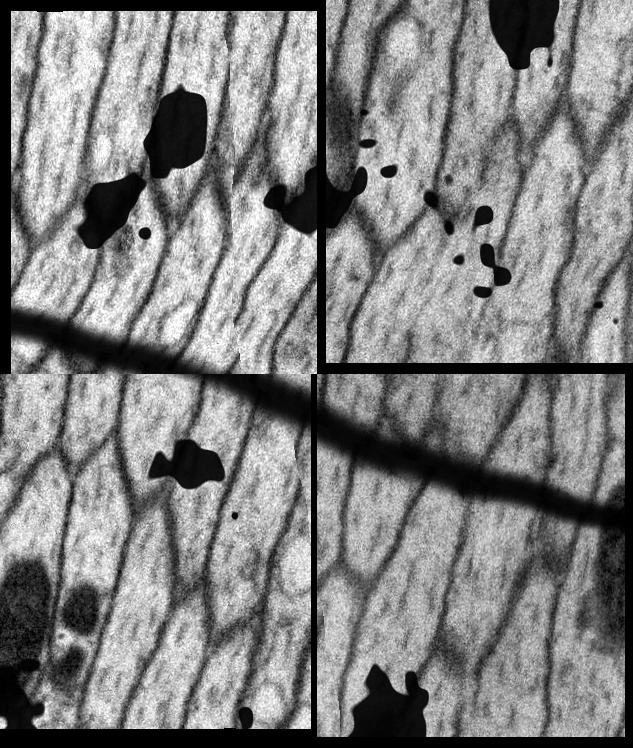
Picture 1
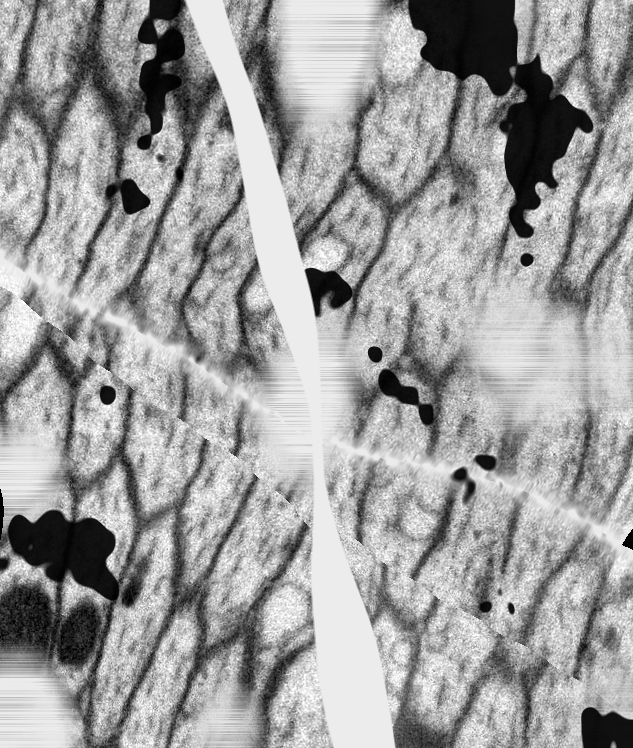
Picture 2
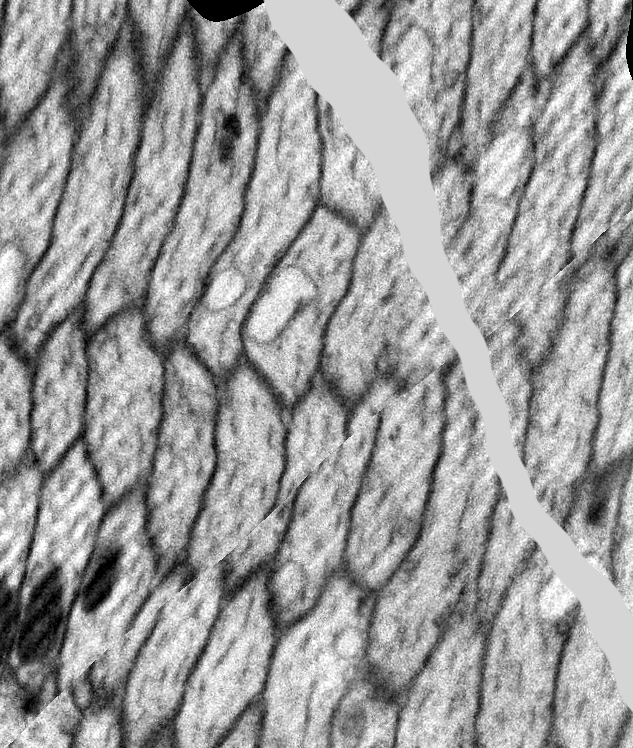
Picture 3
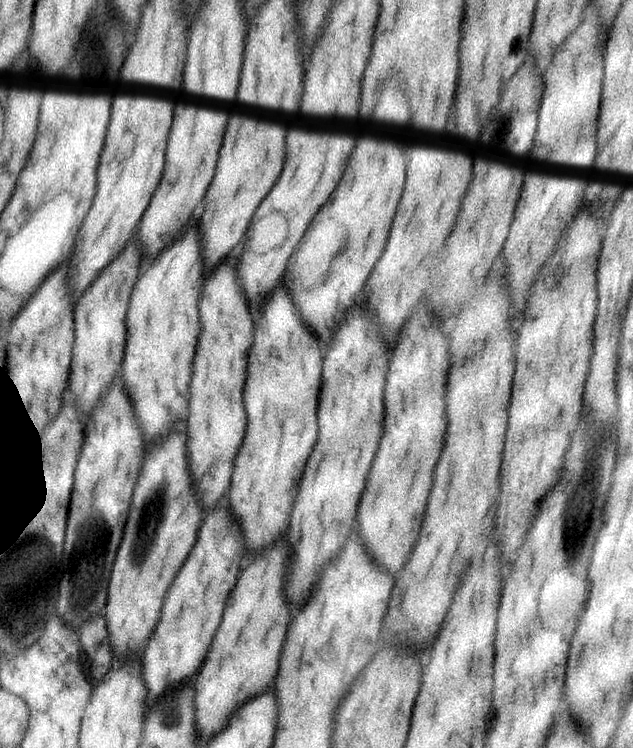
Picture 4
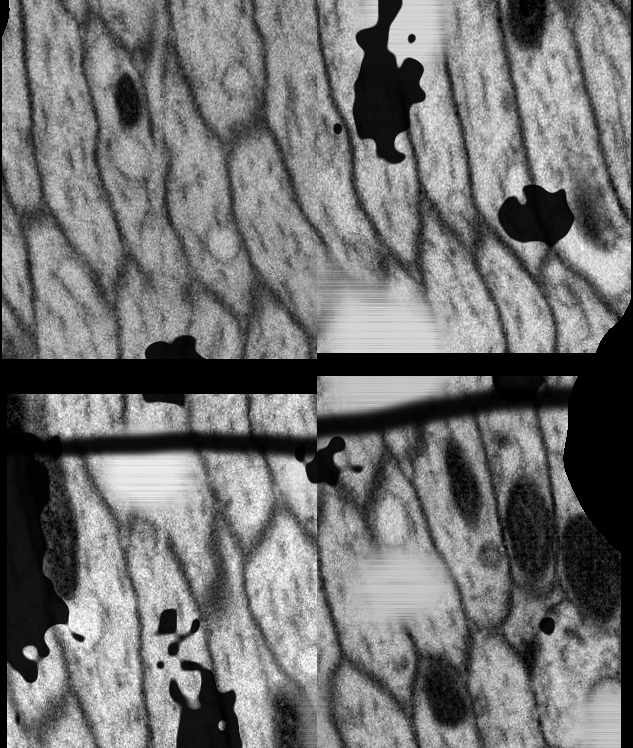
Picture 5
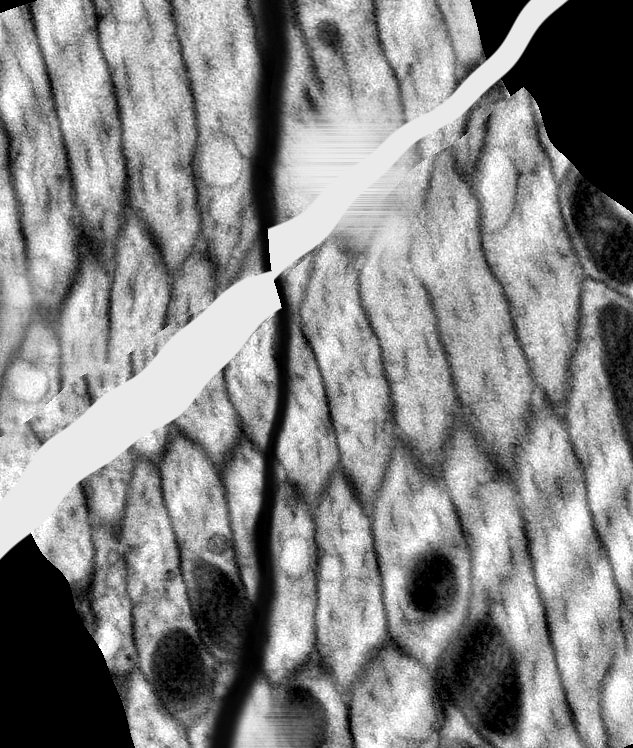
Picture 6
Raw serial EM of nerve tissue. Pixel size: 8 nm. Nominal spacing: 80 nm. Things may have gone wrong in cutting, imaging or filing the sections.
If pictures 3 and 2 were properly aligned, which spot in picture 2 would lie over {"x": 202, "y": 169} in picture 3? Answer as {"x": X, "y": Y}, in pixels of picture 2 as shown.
{"x": 203, "y": 134}

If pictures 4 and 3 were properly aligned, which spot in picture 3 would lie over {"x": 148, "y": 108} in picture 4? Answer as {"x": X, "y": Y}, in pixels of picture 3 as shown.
{"x": 107, "y": 158}

